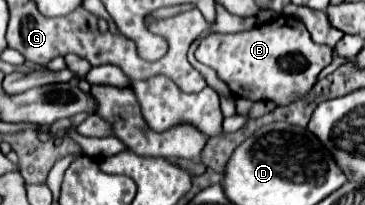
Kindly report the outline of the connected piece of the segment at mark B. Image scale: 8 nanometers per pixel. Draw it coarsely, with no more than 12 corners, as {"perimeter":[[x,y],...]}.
{"perimeter":[[300,20],[208,34],[196,60],[236,98],[286,106],[332,52]]}

